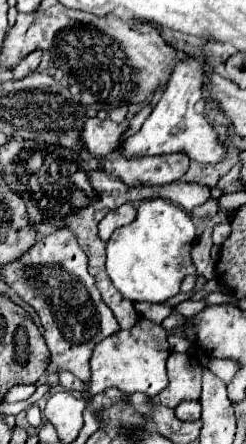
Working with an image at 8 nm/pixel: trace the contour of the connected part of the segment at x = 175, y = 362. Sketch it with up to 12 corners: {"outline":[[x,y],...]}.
{"outline":[[189,353],[167,359],[169,385],[157,399],[175,409],[201,397],[203,367]]}

